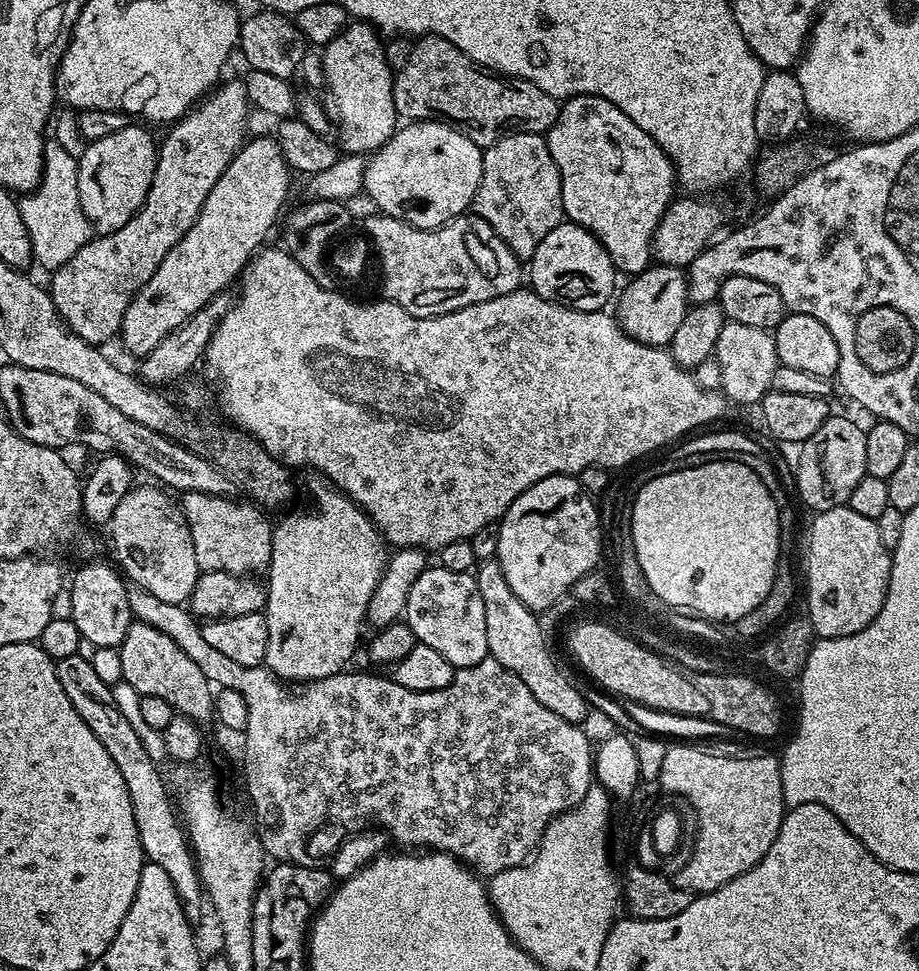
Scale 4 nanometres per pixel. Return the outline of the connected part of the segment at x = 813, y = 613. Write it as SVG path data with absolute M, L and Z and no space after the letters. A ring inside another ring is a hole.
M845 506L817 512L811 518L806 609L813 633L822 640L858 634L878 618L878 610L886 602L892 553L882 546L876 521L856 513L853 508Z

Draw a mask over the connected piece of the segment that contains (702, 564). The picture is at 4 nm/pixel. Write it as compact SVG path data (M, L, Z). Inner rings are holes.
M734 458L707 462L706 465L694 466L693 469L682 469L676 473L656 477L639 485L634 493L635 500L631 507L632 521L630 523L633 548L637 552L638 562L641 563L646 582L649 583L650 590L657 596L661 605L669 604L674 608L672 610L683 610L685 613L697 612L696 616L705 621L732 622L742 614L750 614L750 610L758 606L762 598L766 598L768 587L774 582L777 564L777 508L772 503L770 492L764 485L761 473L756 472L751 463L744 461L743 464L742 461L734 460Z

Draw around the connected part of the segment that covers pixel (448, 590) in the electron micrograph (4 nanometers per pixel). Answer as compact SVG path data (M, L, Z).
M439 566L428 567L418 576L414 586L410 587L402 616L410 630L414 630L419 643L431 646L437 654L442 654L442 658L446 658L446 662L450 662L457 669L478 666L478 662L489 656L486 642L486 610L482 607L482 594L478 594L478 582L472 572L446 570Z

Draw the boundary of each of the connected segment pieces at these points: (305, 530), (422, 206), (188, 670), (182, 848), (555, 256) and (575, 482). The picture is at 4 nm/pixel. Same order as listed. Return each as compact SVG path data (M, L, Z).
M316 478L312 484L312 508L305 512L300 512L297 516L284 516L279 521L275 521L272 529L272 557L266 569L266 591L268 601L264 603L264 617L266 618L266 630L268 631L268 645L266 646L266 658L264 664L269 670L279 676L285 682L311 682L330 678L334 674L345 671L352 660L352 655L356 652L356 647L360 644L360 630L365 629L367 607L370 604L371 595L374 594L379 580L383 577L384 568L388 564L390 548L383 536L376 528L376 523L364 513L364 509L348 496L344 495L339 488L333 488L331 483L323 479Z
M413 120L397 127L395 134L381 148L377 148L375 152L371 153L370 159L364 165L363 191L374 200L379 211L385 216L393 216L399 220L404 220L415 228L440 228L442 225L448 224L455 216L465 215L473 207L476 191L478 190L478 182L482 182L483 157L482 149L474 142L470 142L470 138L466 138L466 134L462 134L458 129L437 120Z
M134 622L126 630L126 638L118 649L120 655L120 672L123 683L134 686L134 690L138 690L141 696L153 696L154 698L163 698L165 702L170 702L170 706L179 715L185 716L188 720L197 722L205 722L204 720L212 720L214 716L214 688L208 683L206 674L202 674L202 670L195 664L189 655L178 646L178 642L174 642L174 638L170 638L167 634L162 634L162 630L154 630L154 626L146 626L145 624Z
M84 654L67 656L56 661L58 682L62 682L62 690L66 690L66 698L74 710L98 734L98 742L106 746L110 758L114 758L114 766L126 781L126 790L130 790L130 806L134 806L134 824L138 826L138 838L142 842L147 863L162 866L166 870L170 882L174 882L174 890L184 904L184 913L188 919L196 922L200 916L200 896L202 900L202 885L200 873L196 869L196 859L190 849L186 832L178 823L178 812L174 807L170 788L164 785L164 776L159 772L158 762L146 754L146 746L142 746L142 738L138 738L134 726L118 710L118 702L114 702L109 681L100 677L100 672L84 657Z
M571 222L554 226L554 230L550 230L550 234L542 238L542 242L538 242L530 267L532 267L531 291L550 302L574 310L599 312L607 309L617 291L618 273L602 242L598 242L598 238L594 238L594 234L587 232L582 226Z
M551 476L518 494L500 517L495 559L500 561L506 586L527 608L540 608L552 596L560 596L596 561L596 531L601 522L597 505L576 476Z

